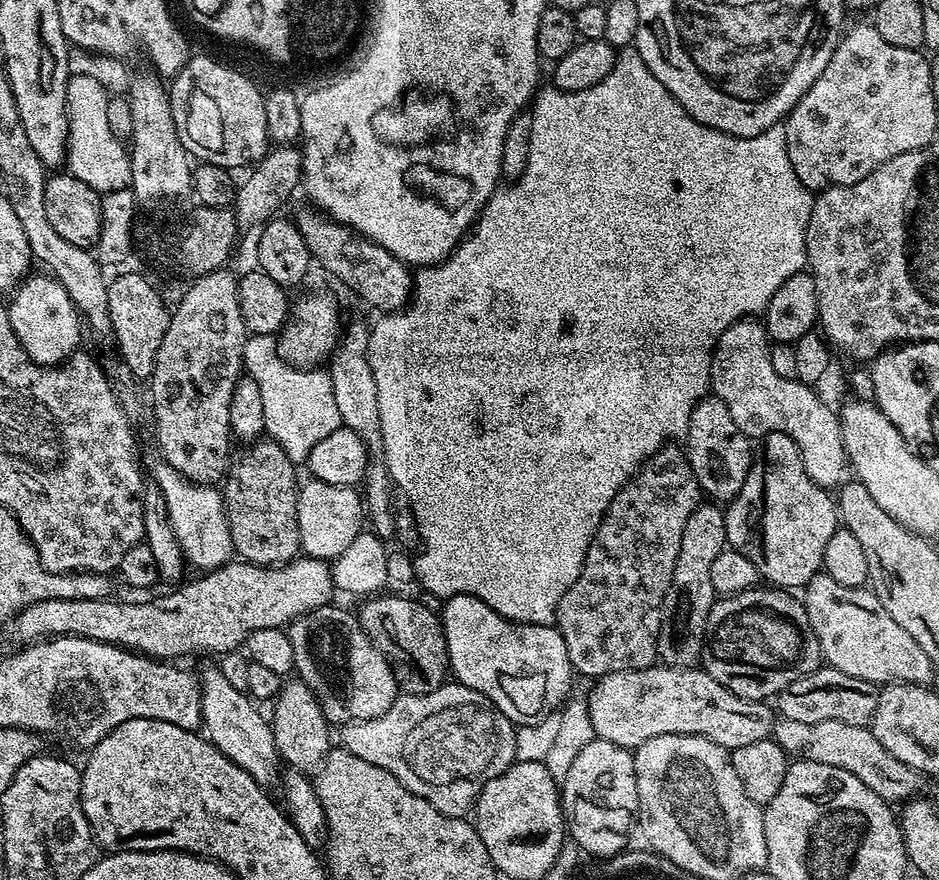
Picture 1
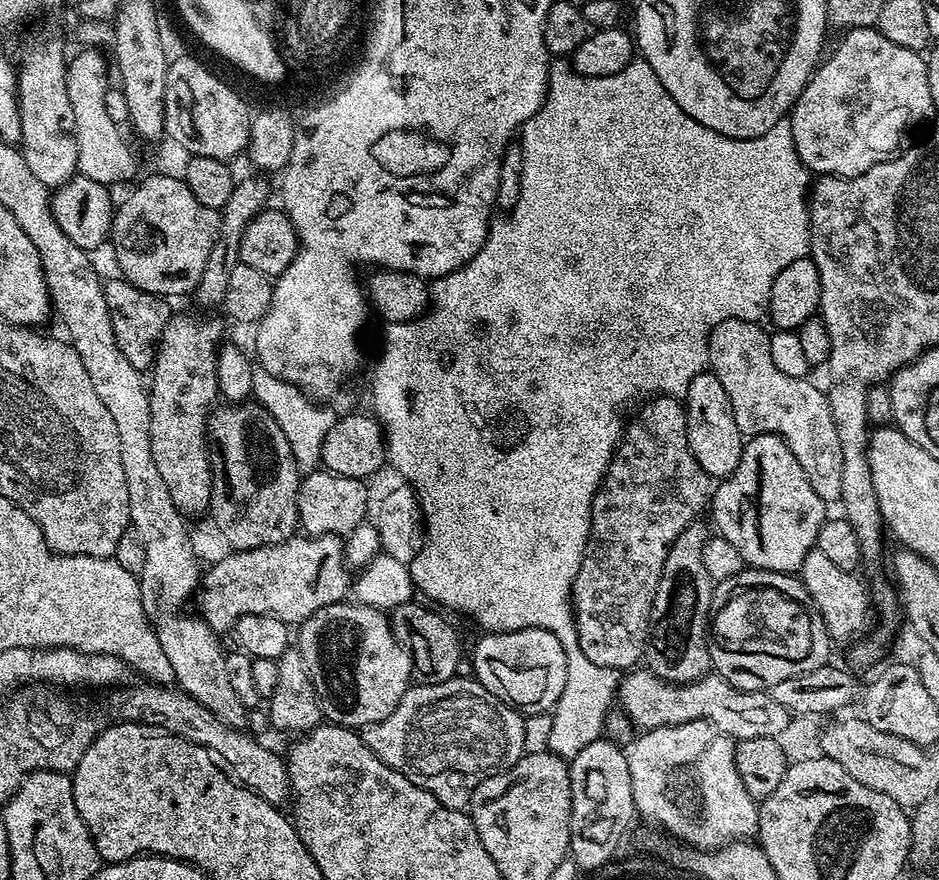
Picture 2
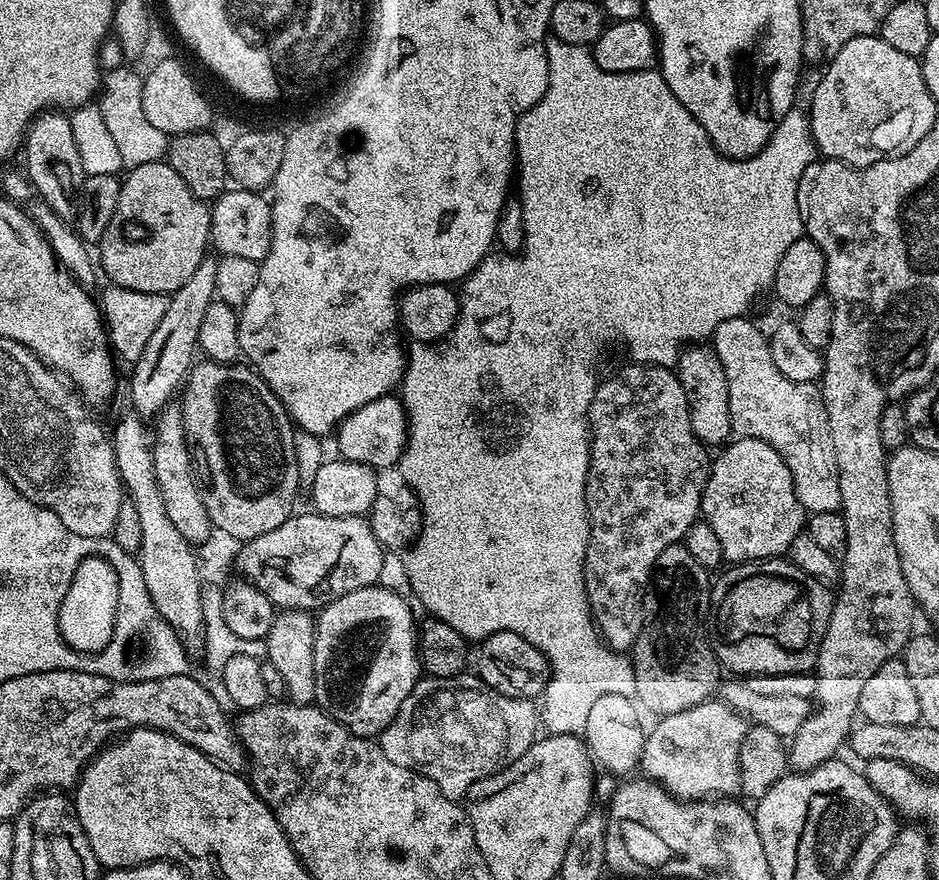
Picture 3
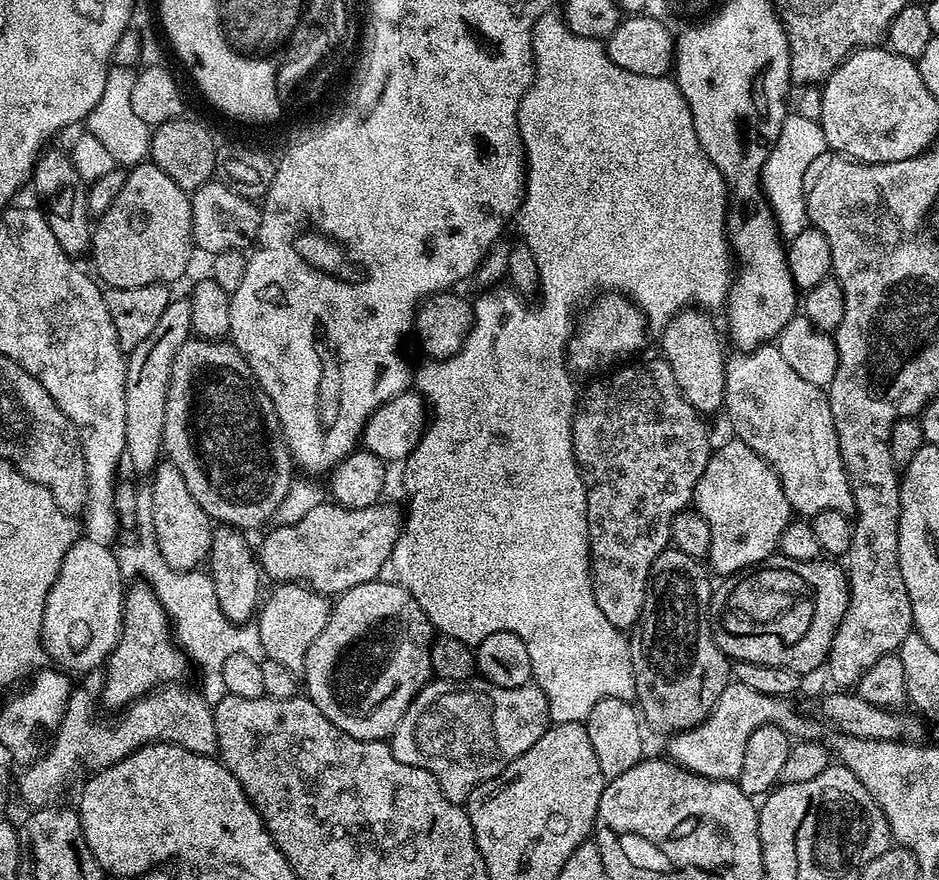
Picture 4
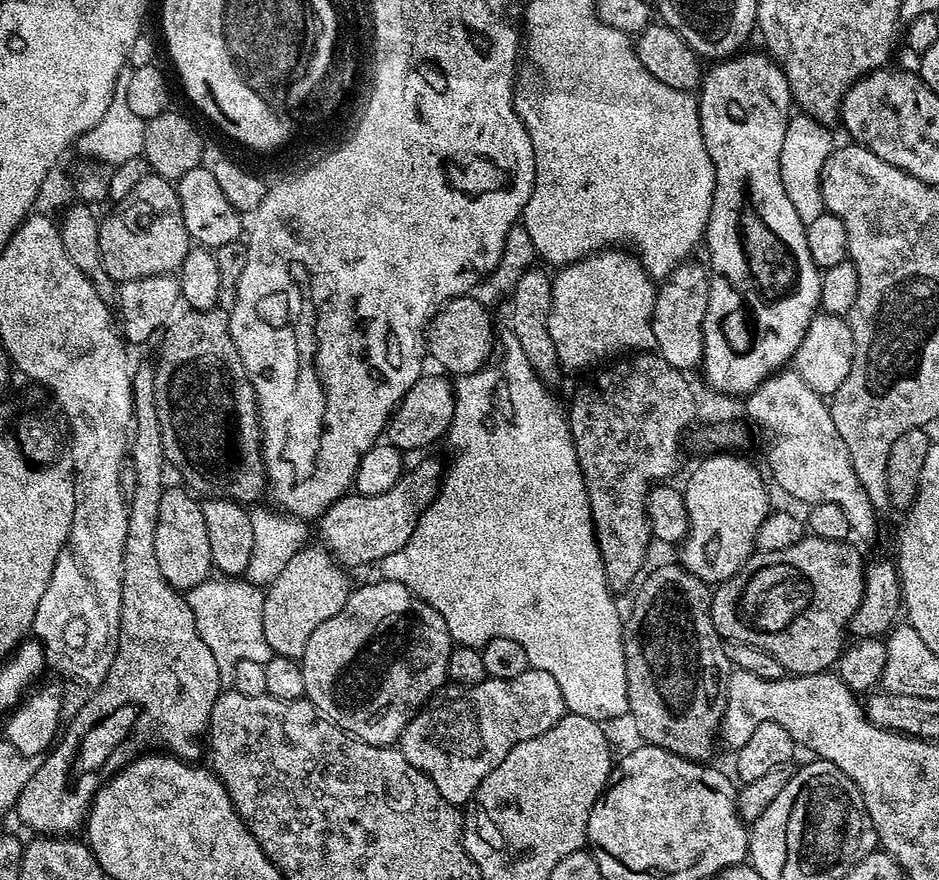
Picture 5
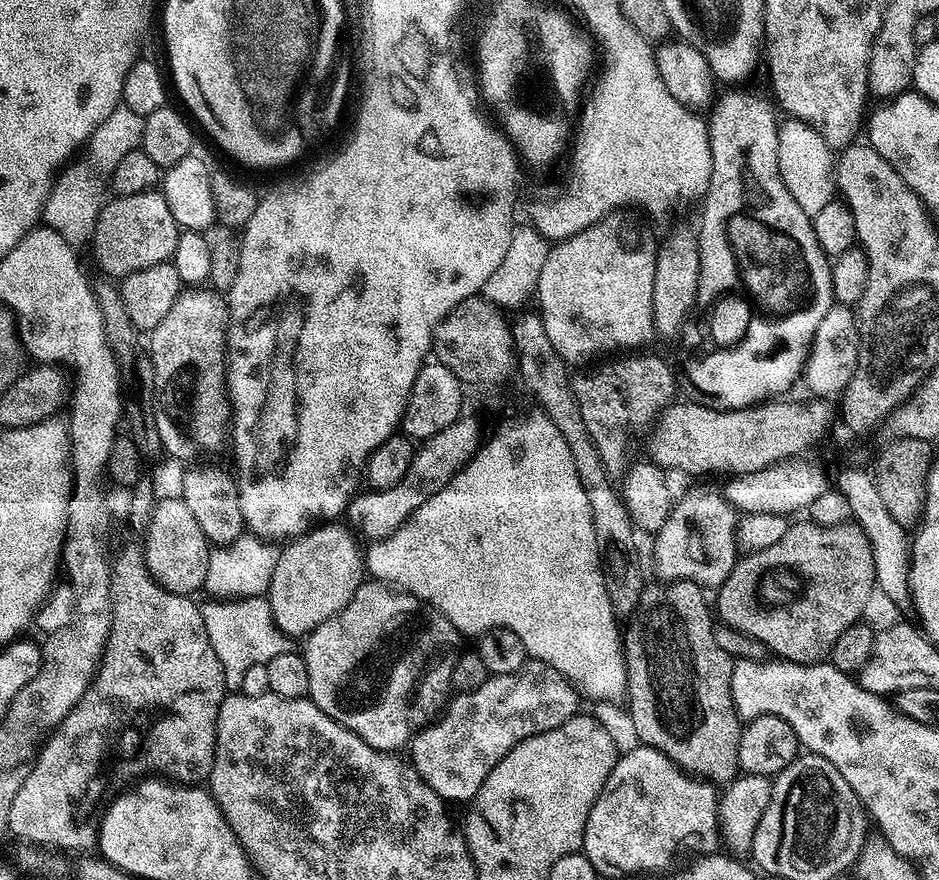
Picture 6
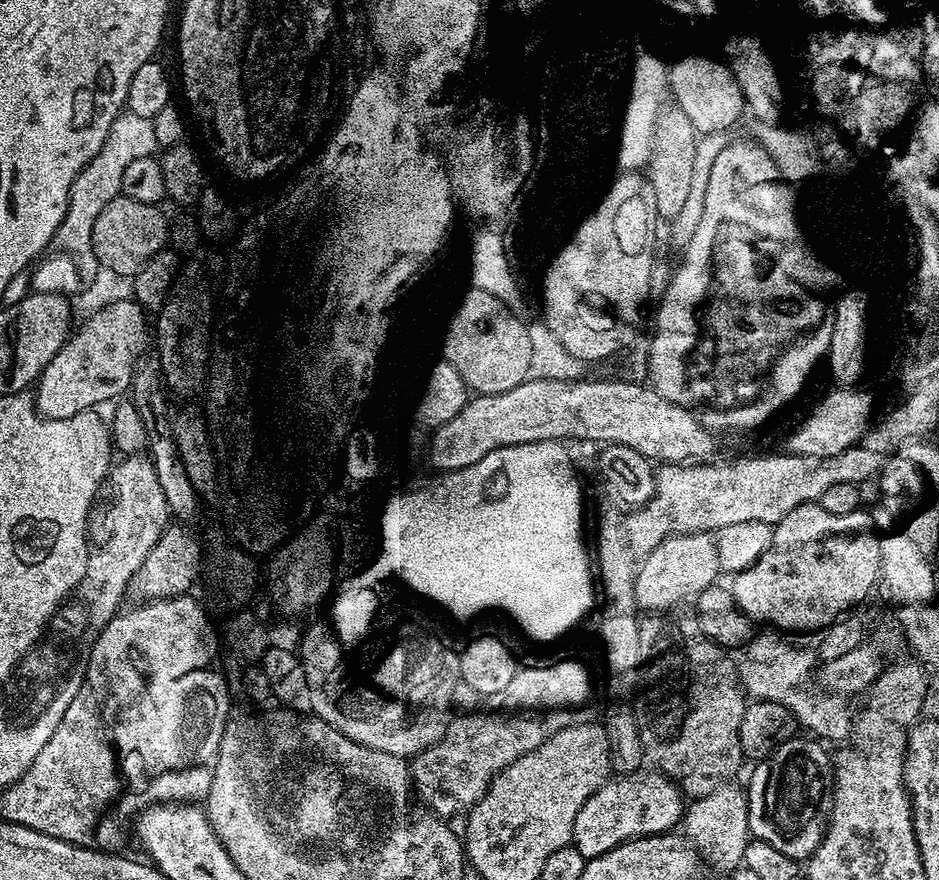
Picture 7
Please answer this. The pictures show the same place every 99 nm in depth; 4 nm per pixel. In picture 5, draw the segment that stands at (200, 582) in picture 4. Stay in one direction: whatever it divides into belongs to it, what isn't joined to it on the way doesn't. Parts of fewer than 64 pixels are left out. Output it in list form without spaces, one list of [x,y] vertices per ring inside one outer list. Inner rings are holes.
[[[209,578],[198,586],[187,589],[186,599],[194,614],[202,642],[210,646],[214,662],[218,662],[221,685],[232,683],[232,671],[240,661],[262,662],[273,656],[270,642],[262,630],[262,610],[265,589],[247,578]]]

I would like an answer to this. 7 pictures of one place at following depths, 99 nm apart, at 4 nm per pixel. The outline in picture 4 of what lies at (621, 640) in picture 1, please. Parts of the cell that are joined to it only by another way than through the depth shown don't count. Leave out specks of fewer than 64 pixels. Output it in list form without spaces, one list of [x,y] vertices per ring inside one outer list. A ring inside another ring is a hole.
[[[663,358],[656,360],[644,360],[641,364],[628,364],[625,368],[617,367],[613,376],[605,380],[596,380],[588,389],[583,389],[579,397],[574,427],[572,429],[572,441],[574,442],[574,454],[576,465],[580,468],[580,477],[584,480],[586,490],[586,506],[588,507],[588,555],[592,566],[592,589],[594,590],[594,602],[598,602],[598,610],[606,614],[606,619],[615,628],[621,630],[635,629],[640,623],[640,615],[644,609],[644,603],[648,597],[648,581],[652,575],[654,558],[662,554],[664,549],[669,547],[672,538],[672,523],[678,513],[685,511],[693,503],[698,478],[702,478],[702,470],[706,470],[708,459],[714,451],[714,444],[708,441],[708,428],[704,425],[705,417],[686,402],[678,382],[674,382],[674,374],[670,366]]]

